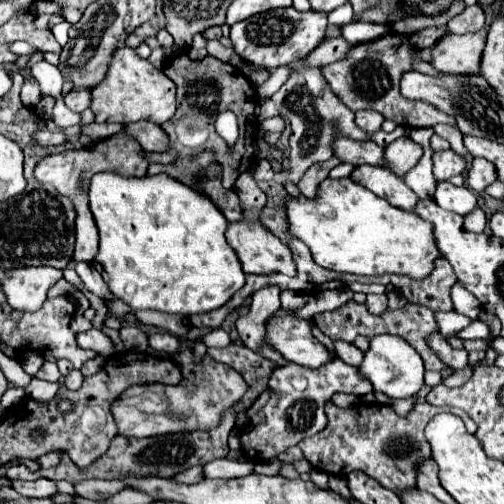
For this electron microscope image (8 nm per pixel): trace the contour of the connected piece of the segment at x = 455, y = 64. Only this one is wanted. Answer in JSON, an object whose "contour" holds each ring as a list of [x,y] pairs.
{"contour":[[[487,29],[469,35],[447,33],[433,47],[433,67],[441,73],[479,75],[485,41],[487,41]]]}

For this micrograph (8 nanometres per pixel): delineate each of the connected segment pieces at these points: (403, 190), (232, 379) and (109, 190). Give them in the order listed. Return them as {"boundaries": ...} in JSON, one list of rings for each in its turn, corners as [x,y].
{"boundaries":[[[[363,165],[363,167],[355,167],[351,177],[357,183],[363,183],[375,195],[387,199],[391,205],[401,207],[405,211],[413,211],[419,201],[419,197],[405,185],[405,181],[393,177],[393,173],[387,173],[387,169]]],[[[181,349],[181,353],[175,357],[175,363],[183,371],[183,381],[179,385],[133,385],[113,401],[111,413],[119,435],[153,437],[193,429],[213,429],[213,425],[217,425],[221,419],[221,413],[235,405],[235,401],[247,391],[247,383],[237,371],[213,361],[209,355],[205,355],[197,365],[193,361],[193,351]]],[[[95,173],[91,177],[89,183],[89,209],[95,217],[95,225],[99,229],[99,253],[95,257],[95,269],[101,273],[101,277],[105,279],[105,283],[109,285],[109,289],[113,291],[113,295],[121,301],[125,301],[129,307],[133,309],[155,309],[155,311],[165,311],[165,313],[179,313],[179,315],[193,315],[193,313],[203,313],[203,311],[213,311],[221,305],[225,305],[243,285],[245,285],[245,273],[241,271],[241,261],[237,259],[235,251],[229,247],[227,239],[225,239],[225,231],[227,231],[227,219],[223,217],[223,213],[215,207],[215,203],[195,191],[189,189],[187,185],[183,185],[181,181],[175,181],[173,177],[159,173],[159,175],[145,175],[141,179],[137,177],[123,177],[119,173]]]]}

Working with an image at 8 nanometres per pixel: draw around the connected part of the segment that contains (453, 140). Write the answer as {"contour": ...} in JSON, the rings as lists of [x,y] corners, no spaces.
{"contour":[[[439,123],[433,127],[437,135],[441,135],[443,139],[447,139],[451,143],[451,149],[455,149],[459,155],[465,157],[468,154],[465,145],[463,145],[463,133],[455,127],[455,125],[445,125],[445,123]]]}

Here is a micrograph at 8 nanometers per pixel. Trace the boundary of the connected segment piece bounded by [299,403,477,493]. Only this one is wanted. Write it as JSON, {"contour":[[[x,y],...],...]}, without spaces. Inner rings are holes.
{"contour":[[[329,403],[325,407],[327,413],[327,427],[329,431],[321,431],[313,437],[307,437],[299,443],[299,449],[303,451],[305,459],[313,463],[313,469],[347,477],[351,471],[363,471],[369,477],[377,479],[385,489],[391,491],[405,491],[417,485],[417,465],[421,461],[431,459],[431,445],[425,439],[425,425],[435,417],[437,413],[451,411],[463,419],[469,433],[477,431],[477,423],[465,415],[461,409],[447,409],[447,407],[433,407],[429,403],[417,403],[415,409],[407,417],[399,417],[391,407],[385,405],[355,405],[349,409],[335,407]]]}

